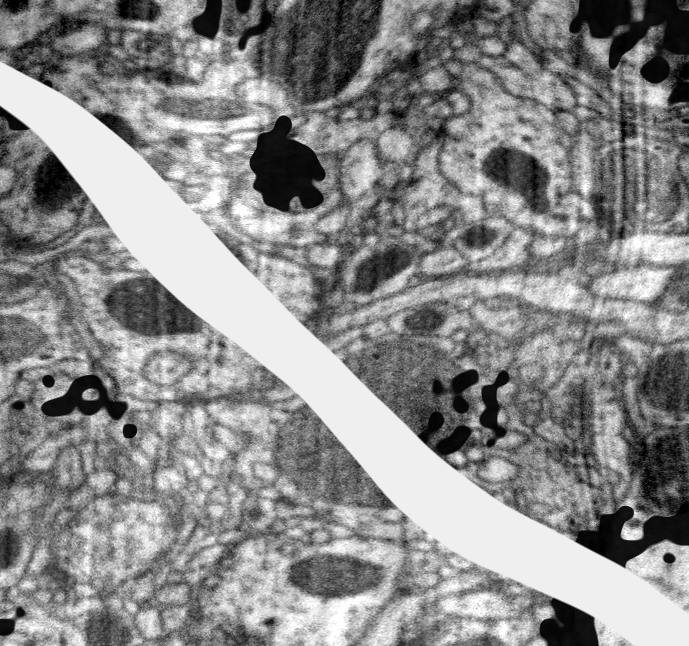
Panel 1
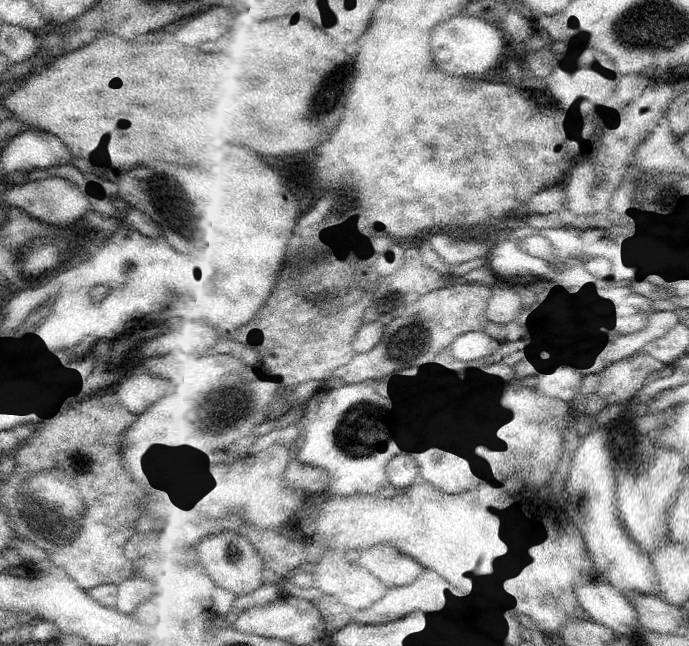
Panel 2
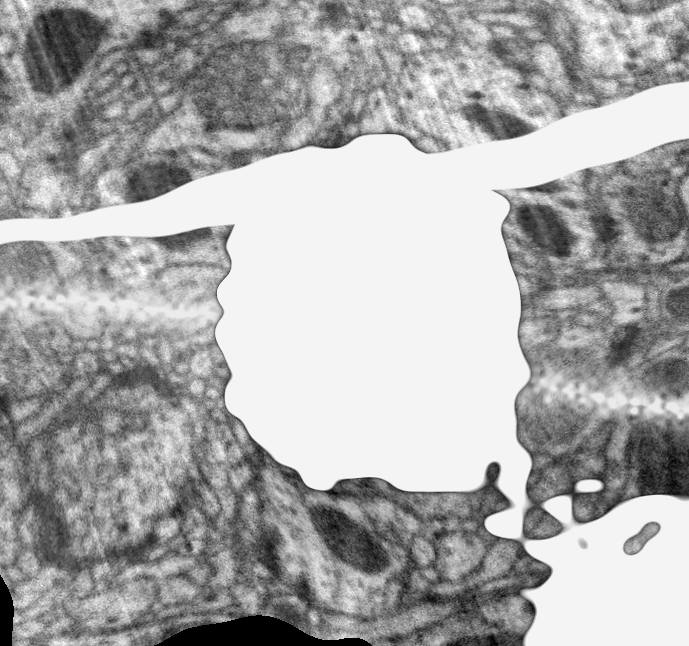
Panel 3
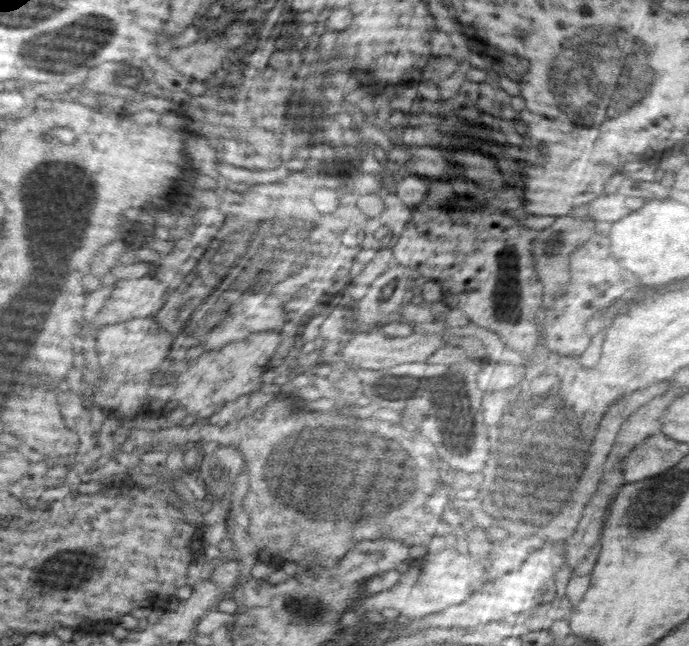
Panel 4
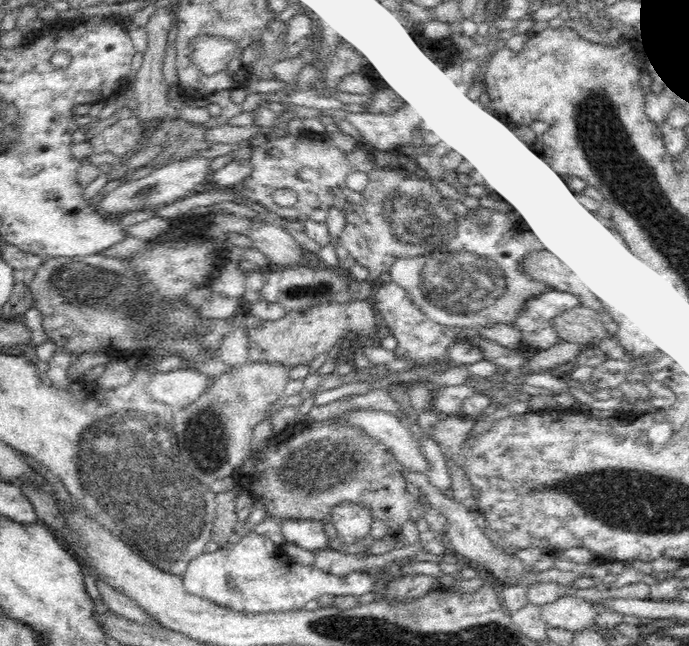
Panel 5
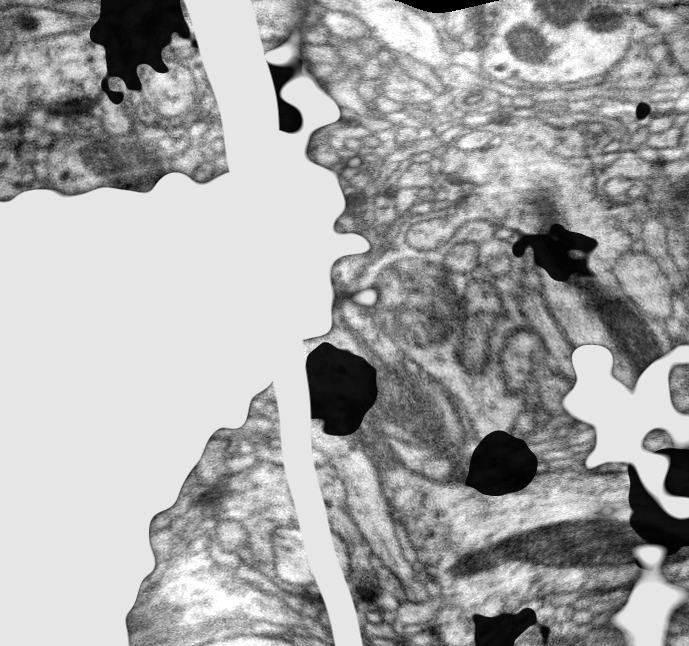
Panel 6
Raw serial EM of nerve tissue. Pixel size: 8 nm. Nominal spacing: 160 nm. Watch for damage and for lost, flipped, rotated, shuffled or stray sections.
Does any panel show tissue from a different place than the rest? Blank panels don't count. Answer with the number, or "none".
2

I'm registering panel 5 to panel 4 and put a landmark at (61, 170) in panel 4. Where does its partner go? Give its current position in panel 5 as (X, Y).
(579, 88)

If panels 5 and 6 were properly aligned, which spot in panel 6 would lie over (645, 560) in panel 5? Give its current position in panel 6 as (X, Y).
(599, 590)

